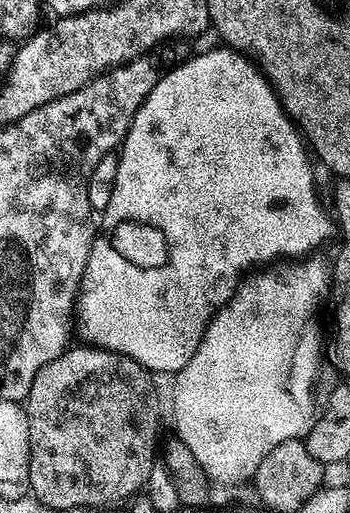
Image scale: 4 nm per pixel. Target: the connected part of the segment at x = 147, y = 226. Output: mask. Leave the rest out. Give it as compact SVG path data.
M219 47L220 49L208 49L205 53L189 56L187 61L181 61L180 64L172 66L167 73L161 77L158 84L154 87L154 91L150 91L150 95L146 95L146 99L142 103L142 107L138 107L138 115L134 115L134 119L130 123L130 131L124 136L124 143L118 150L119 161L117 179L114 183L114 191L111 196L109 206L102 212L102 219L98 225L98 232L95 241L92 242L92 250L90 251L90 259L86 263L86 271L84 278L80 284L80 295L78 298L78 333L85 337L89 346L97 349L109 349L115 353L126 355L130 359L134 359L143 369L147 369L153 375L159 373L169 373L175 375L186 367L186 363L190 363L190 359L194 359L194 353L198 351L204 336L208 331L208 325L211 324L213 317L219 312L220 308L235 295L237 289L240 288L245 280L244 273L251 271L255 265L264 265L267 261L272 261L275 257L298 257L294 259L304 259L309 256L307 254L311 249L316 249L319 245L324 245L328 241L328 236L334 233L334 217L331 212L320 202L320 193L316 190L316 173L312 170L314 166L313 158L310 156L309 146L306 144L306 138L300 131L295 121L288 116L280 97L272 88L271 82L268 81L263 70L252 60L251 57L238 53L234 49L227 47Z

